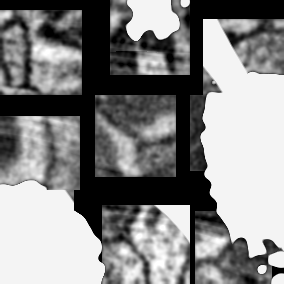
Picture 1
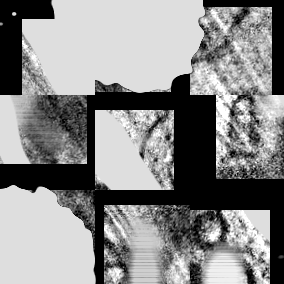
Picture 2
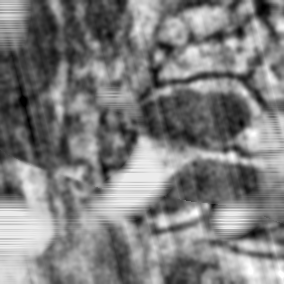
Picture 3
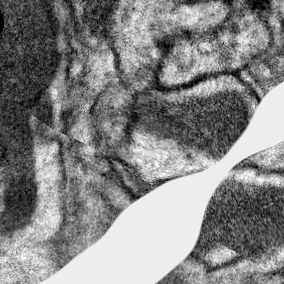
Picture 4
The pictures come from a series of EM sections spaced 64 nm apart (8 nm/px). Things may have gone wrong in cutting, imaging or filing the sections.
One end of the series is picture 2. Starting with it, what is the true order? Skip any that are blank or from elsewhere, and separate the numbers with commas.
2, 1, 4, 3

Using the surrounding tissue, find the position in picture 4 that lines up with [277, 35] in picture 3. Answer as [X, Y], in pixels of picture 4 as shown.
[270, 30]

